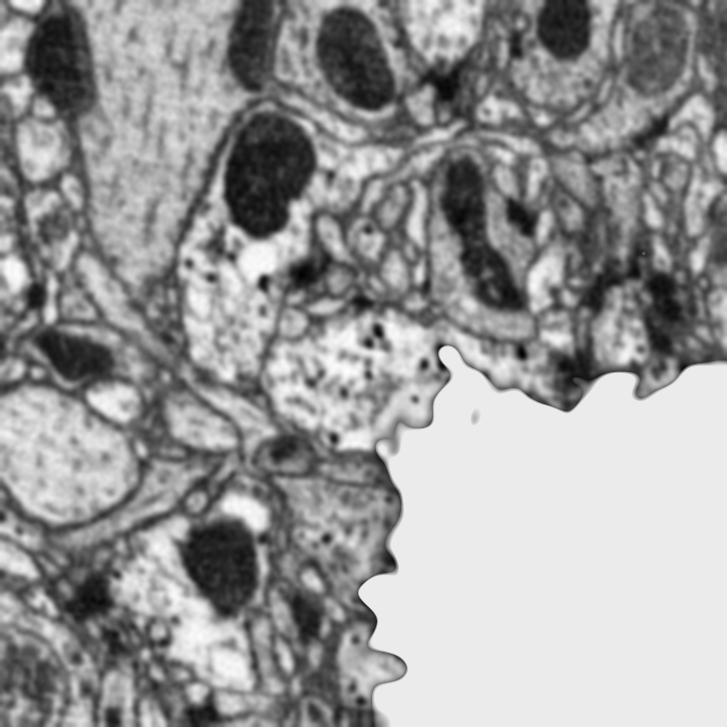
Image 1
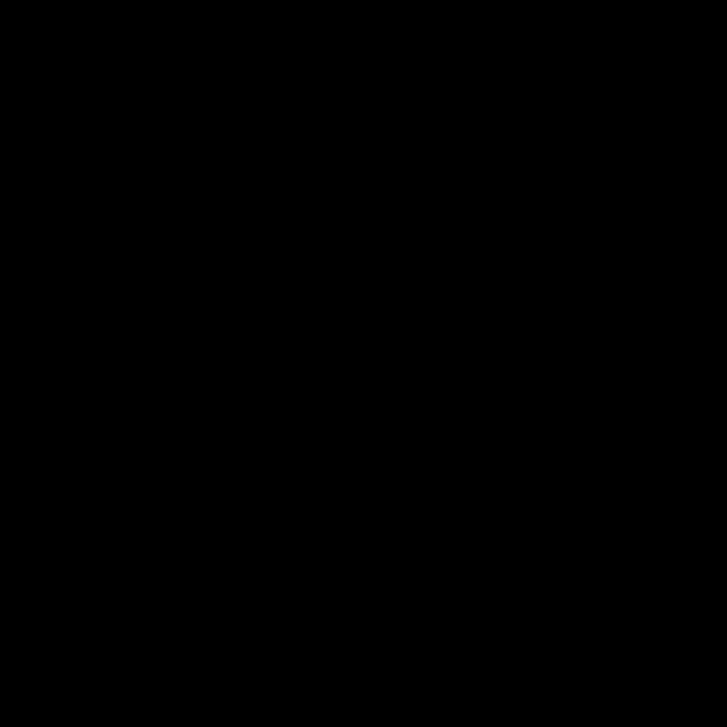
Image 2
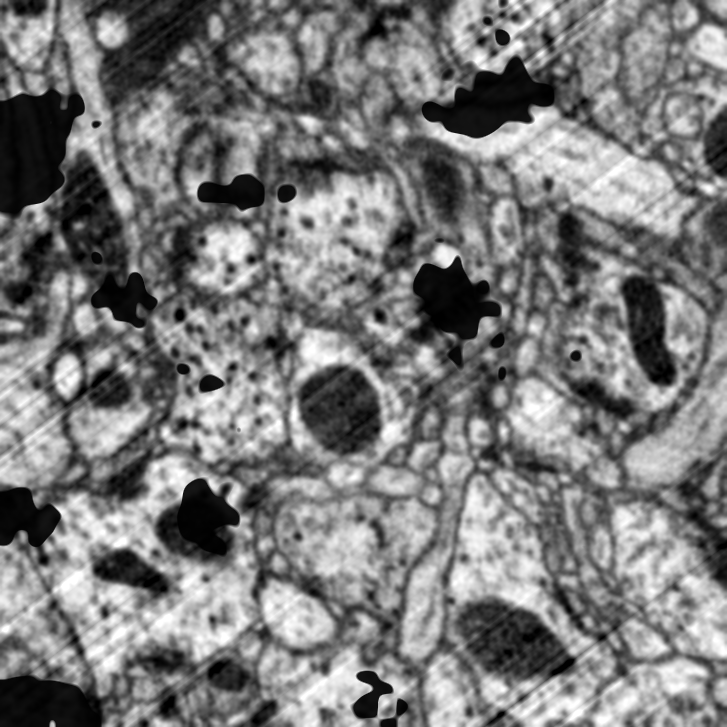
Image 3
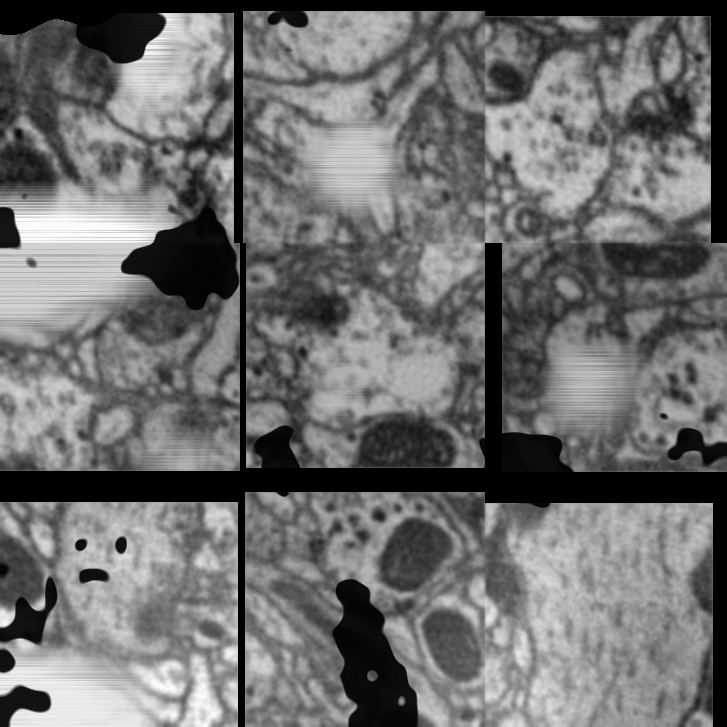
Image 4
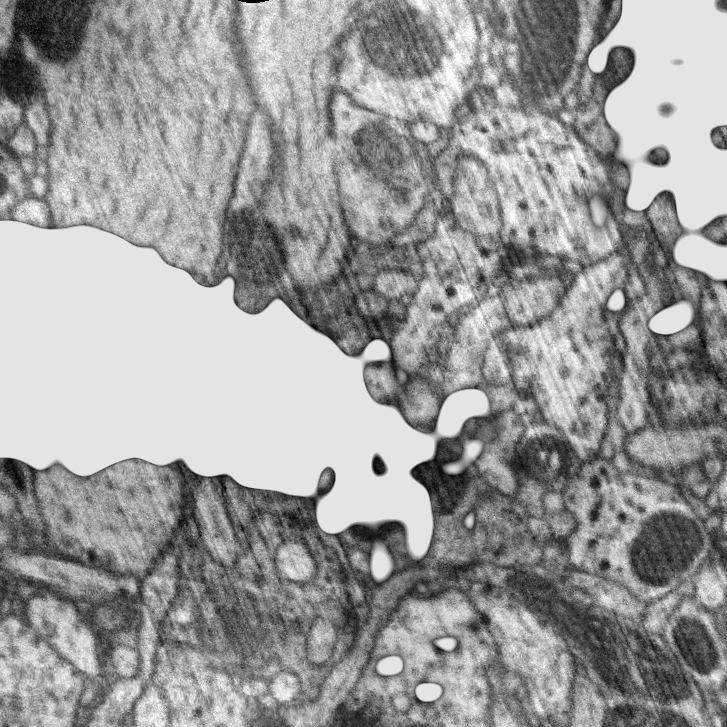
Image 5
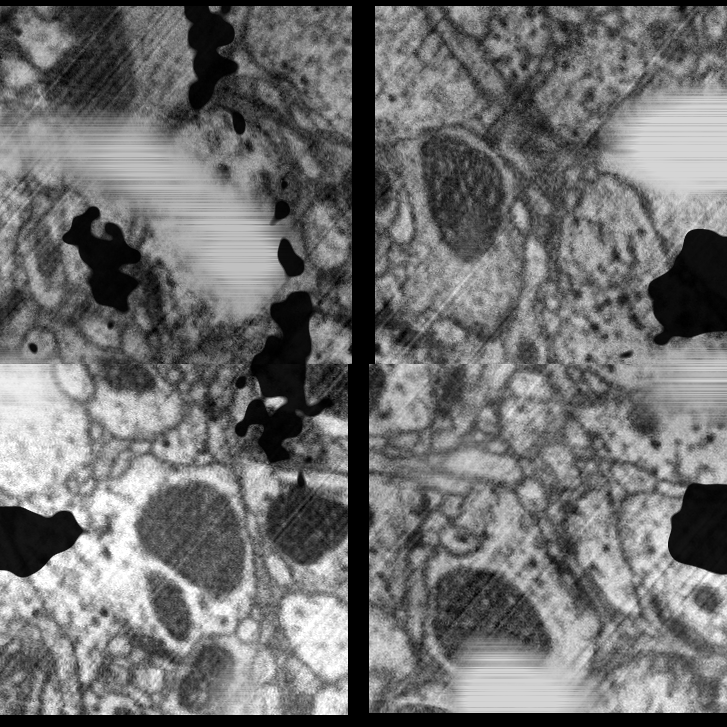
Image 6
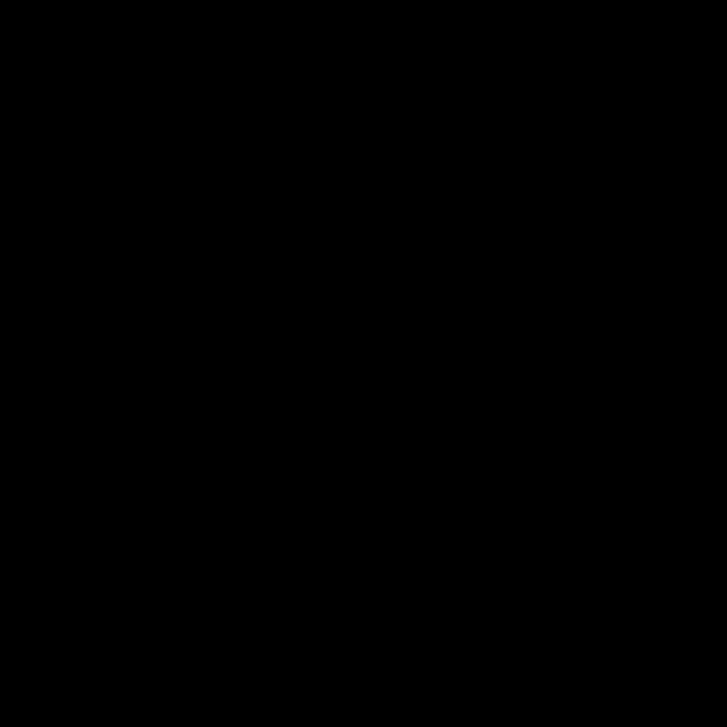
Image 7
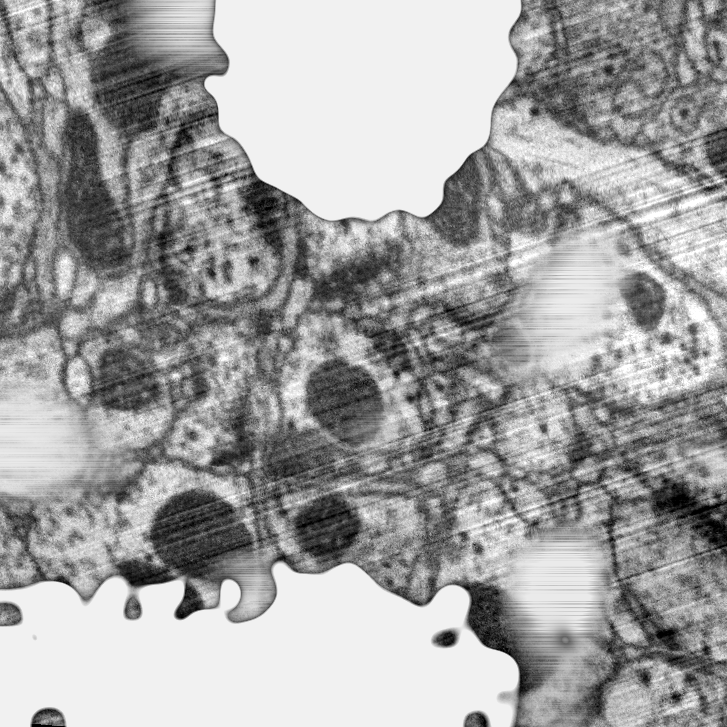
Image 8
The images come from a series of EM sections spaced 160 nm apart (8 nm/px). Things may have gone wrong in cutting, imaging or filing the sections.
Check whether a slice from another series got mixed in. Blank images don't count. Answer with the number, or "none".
none

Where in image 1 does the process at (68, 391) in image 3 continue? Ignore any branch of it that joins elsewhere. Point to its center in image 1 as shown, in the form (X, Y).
(119, 401)

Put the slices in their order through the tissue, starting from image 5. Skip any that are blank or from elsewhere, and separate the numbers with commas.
5, 4, 1, 6, 8, 3

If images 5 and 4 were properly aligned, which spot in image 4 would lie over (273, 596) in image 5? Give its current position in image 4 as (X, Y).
(532, 340)

